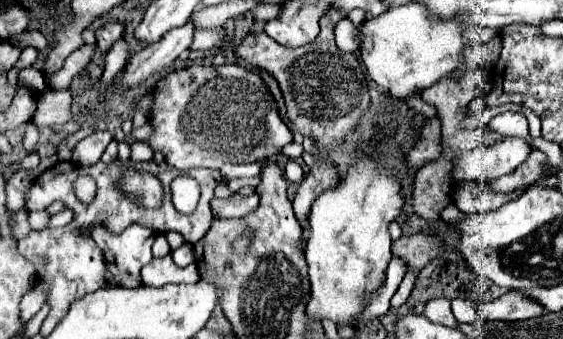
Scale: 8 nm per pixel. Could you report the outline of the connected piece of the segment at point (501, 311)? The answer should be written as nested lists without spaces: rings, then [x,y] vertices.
[[[505,293],[491,303],[477,305],[479,319],[483,321],[525,321],[543,315],[543,309],[519,293]]]

